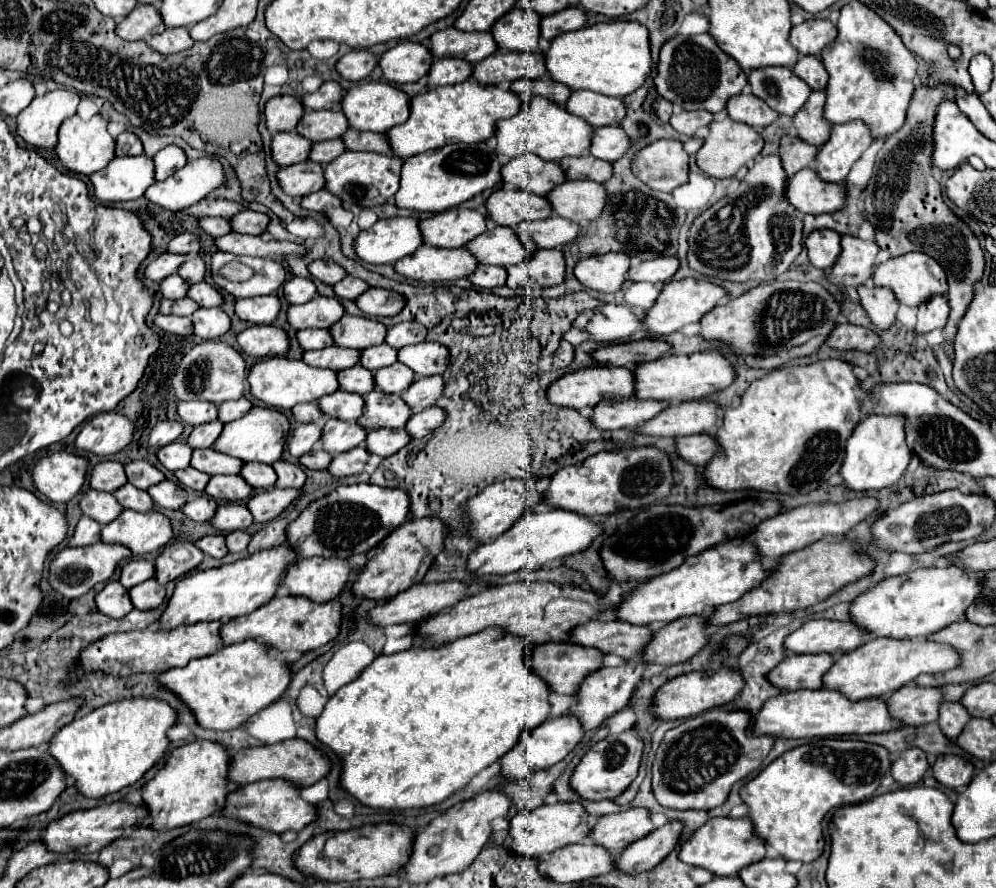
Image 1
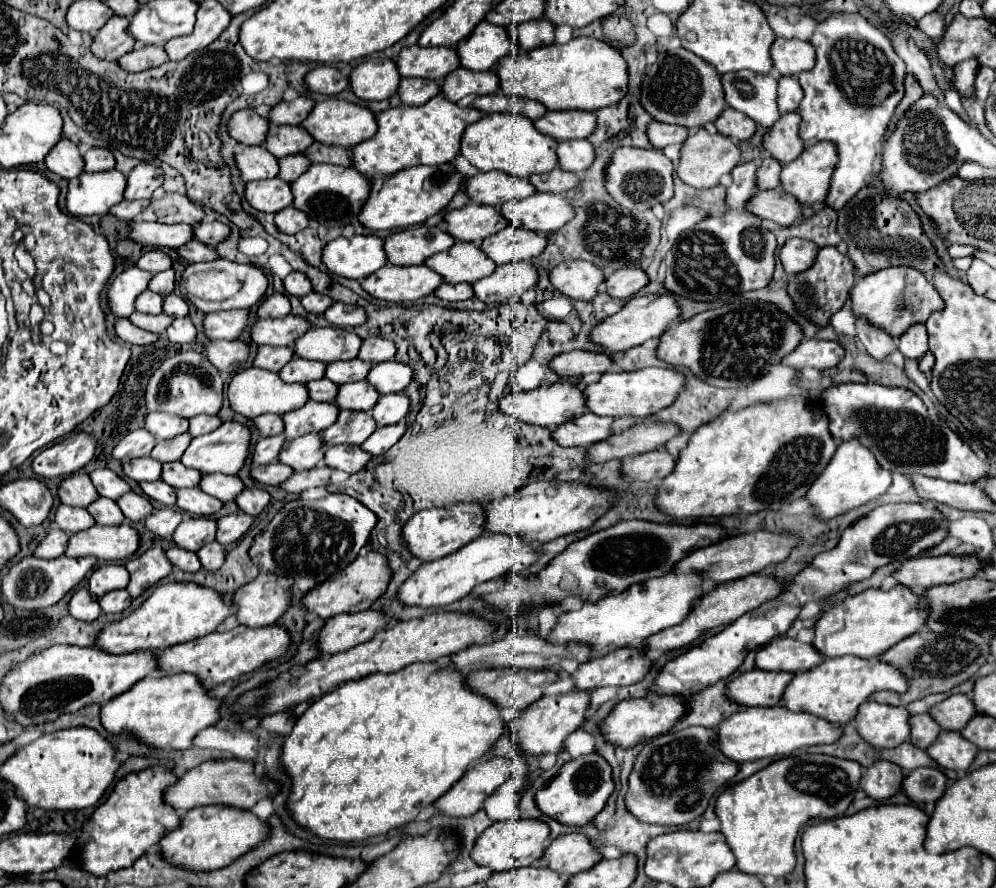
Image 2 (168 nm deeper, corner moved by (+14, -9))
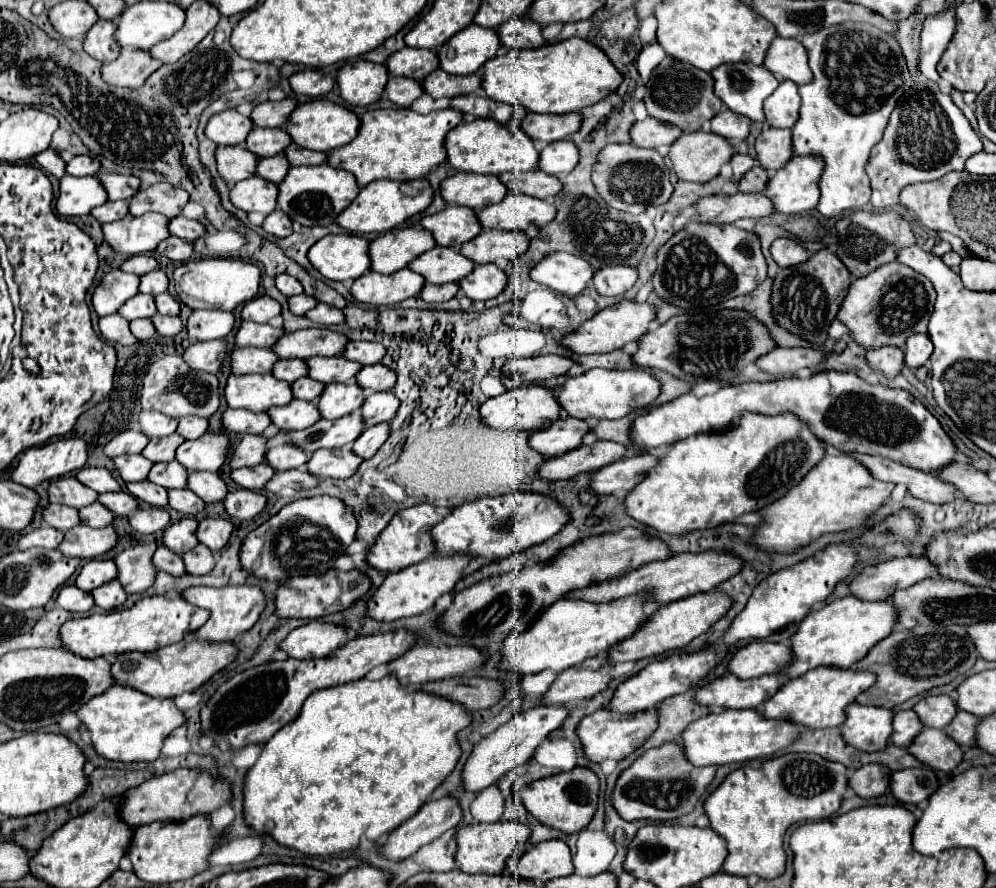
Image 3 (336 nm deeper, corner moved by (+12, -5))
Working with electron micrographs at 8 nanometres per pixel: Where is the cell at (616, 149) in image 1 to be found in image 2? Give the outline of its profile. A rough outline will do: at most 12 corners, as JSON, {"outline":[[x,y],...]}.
{"outline":[[588,140],[560,142],[558,168],[584,172],[596,158]]}

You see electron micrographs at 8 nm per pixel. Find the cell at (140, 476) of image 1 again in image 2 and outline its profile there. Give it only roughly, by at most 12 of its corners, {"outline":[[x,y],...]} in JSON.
{"outline":[[112,470],[88,474],[96,492],[118,500],[130,486]]}

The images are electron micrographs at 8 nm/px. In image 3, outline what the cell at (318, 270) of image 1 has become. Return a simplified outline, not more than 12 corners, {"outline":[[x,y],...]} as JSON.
{"outline":[[290,274],[276,276],[276,288],[286,296],[302,294],[302,284]]}

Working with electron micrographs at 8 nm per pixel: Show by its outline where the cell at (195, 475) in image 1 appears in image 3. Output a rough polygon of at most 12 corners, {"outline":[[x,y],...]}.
{"outline":[[150,482],[126,484],[128,492],[150,506],[166,508],[168,490]]}

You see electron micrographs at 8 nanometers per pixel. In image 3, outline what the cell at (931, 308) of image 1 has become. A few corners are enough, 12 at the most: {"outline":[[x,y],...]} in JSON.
{"outline":[[928,334],[906,340],[906,364],[924,366],[932,354]]}

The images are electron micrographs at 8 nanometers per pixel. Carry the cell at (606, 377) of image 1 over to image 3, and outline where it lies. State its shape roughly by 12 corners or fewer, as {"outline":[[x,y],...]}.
{"outline":[[546,386],[488,398],[488,426],[540,430],[562,416]]}

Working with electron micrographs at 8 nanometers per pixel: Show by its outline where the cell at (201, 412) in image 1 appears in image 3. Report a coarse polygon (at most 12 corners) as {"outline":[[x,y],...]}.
{"outline":[[140,412],[140,428],[148,438],[174,434],[178,418],[162,412]]}

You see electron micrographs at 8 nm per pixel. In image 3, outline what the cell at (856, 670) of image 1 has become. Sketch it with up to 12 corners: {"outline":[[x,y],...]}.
{"outline":[[818,666],[762,714],[810,730],[840,726],[874,672]]}

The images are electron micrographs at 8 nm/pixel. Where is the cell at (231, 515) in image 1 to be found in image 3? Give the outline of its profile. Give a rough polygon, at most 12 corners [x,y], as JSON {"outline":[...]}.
{"outline":[[186,516],[166,528],[162,542],[186,554],[198,544],[198,520]]}

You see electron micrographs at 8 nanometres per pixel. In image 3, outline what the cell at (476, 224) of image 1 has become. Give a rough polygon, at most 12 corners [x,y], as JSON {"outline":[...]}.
{"outline":[[424,228],[370,242],[372,270],[392,274],[436,246]]}

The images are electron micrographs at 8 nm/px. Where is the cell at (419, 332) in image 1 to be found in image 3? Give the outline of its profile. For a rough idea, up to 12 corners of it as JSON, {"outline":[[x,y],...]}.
{"outline":[[350,342],[344,358],[378,364],[386,348],[380,342]]}

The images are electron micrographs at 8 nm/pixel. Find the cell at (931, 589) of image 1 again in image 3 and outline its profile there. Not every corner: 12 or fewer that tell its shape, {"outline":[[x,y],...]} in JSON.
{"outline":[[844,596],[810,612],[792,636],[796,678],[850,668],[890,636],[890,600]]}

